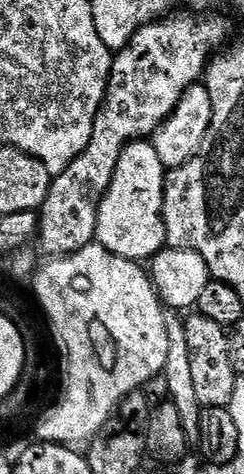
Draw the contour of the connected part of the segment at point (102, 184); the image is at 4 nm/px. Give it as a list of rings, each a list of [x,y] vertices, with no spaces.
[[[165,17],[141,27],[133,40],[114,54],[109,93],[97,117],[93,140],[64,175],[52,180],[49,200],[40,214],[39,243],[41,239],[46,256],[74,255],[96,240],[97,206],[109,190],[123,148],[134,141],[156,136],[161,124],[185,96],[185,91],[206,74],[211,59],[209,54],[225,35],[224,25],[213,19],[196,23],[193,19],[173,18]]]

